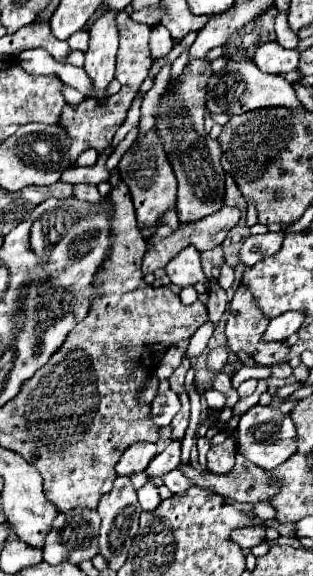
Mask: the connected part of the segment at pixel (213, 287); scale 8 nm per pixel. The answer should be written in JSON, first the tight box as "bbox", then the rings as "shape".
{"bbox":[208,279,226,325],"shape":[[[210,279],[208,281],[208,287],[210,287],[210,299],[208,299],[208,315],[210,315],[210,321],[214,325],[218,325],[224,309],[226,309],[226,291],[216,283],[216,279]]]}

